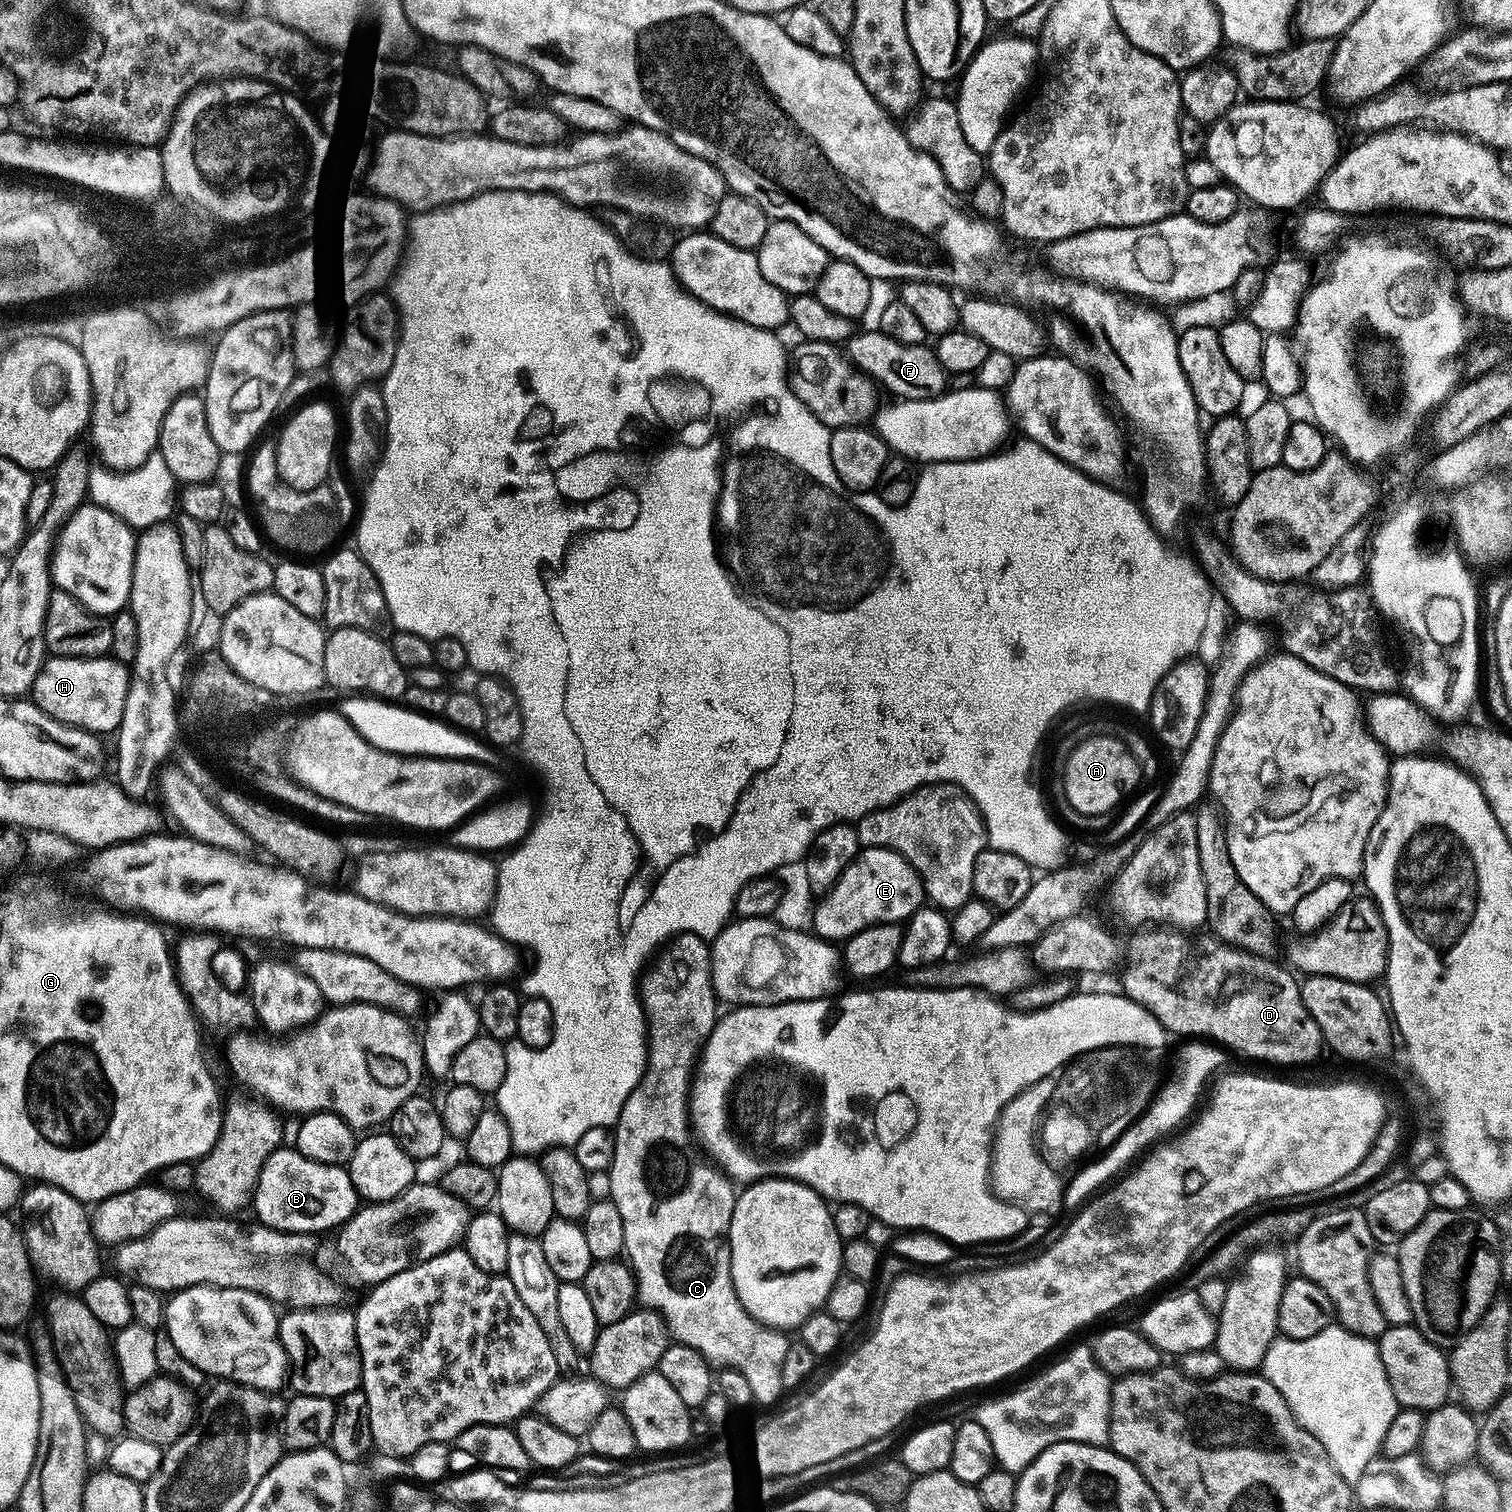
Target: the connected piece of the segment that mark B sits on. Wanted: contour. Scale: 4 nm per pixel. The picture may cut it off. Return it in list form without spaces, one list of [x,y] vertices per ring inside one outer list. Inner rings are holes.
[[[281,1146],[266,1158],[260,1171],[254,1193],[256,1216],[265,1228],[276,1228],[279,1232],[298,1232],[301,1234],[317,1234],[327,1228],[339,1229],[358,1211],[358,1197],[350,1182],[347,1167],[338,1164],[323,1164],[306,1158],[295,1147]]]

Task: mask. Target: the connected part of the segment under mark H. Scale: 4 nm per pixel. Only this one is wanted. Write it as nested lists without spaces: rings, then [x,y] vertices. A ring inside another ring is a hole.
[[[49,655],[34,678],[30,699],[50,718],[87,732],[115,733],[129,711],[129,665],[108,656],[70,658]]]

